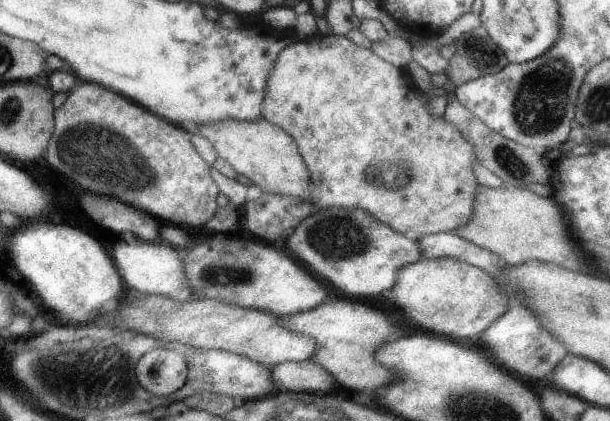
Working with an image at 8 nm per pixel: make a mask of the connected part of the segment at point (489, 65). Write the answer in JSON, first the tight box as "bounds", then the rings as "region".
{"bounds":[453,25,509,75],"region":[[[481,25],[461,33],[453,44],[456,46],[456,53],[464,58],[469,66],[477,68],[481,75],[499,72],[509,63],[503,51]]]}

